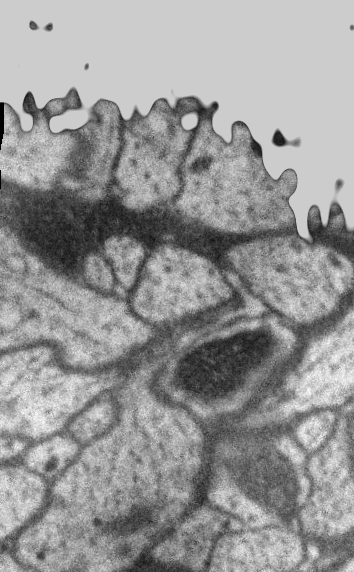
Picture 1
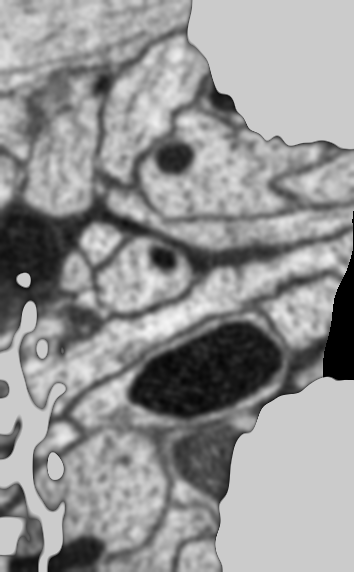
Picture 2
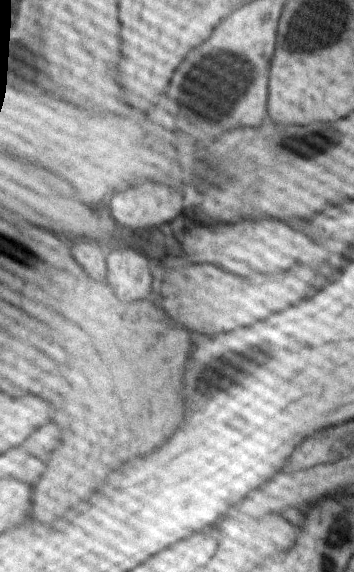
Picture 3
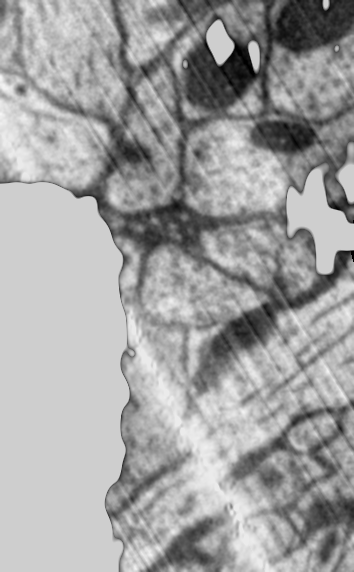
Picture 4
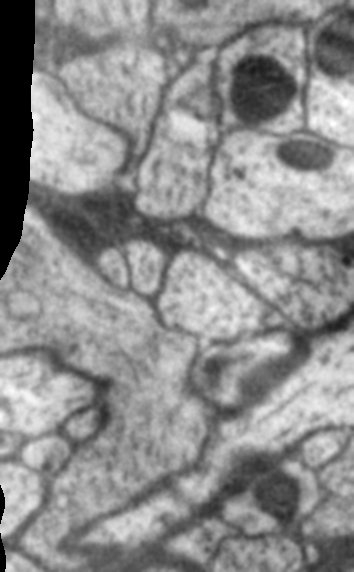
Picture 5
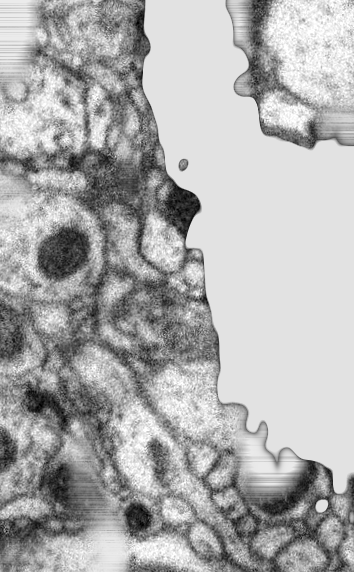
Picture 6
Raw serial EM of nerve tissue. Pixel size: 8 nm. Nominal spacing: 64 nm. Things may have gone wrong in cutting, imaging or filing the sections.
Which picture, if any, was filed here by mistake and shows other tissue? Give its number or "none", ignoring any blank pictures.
6

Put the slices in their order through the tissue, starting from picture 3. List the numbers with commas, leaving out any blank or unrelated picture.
3, 4, 5, 1, 2

